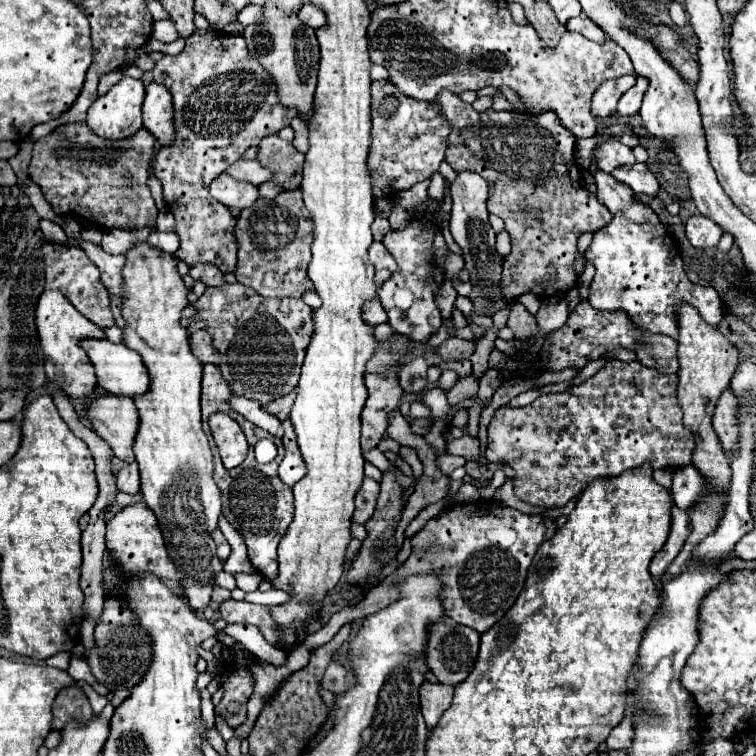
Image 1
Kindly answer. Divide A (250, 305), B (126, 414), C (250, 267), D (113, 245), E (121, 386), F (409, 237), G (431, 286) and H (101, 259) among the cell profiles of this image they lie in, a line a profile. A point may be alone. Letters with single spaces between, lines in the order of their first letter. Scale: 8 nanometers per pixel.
A
B
C
D
E
F G
H

